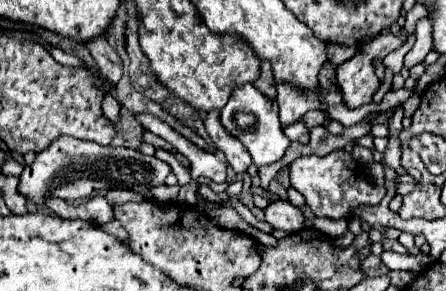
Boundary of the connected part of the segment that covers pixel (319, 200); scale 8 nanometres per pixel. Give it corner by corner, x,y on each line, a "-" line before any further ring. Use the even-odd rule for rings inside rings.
344,149
332,151
324,157
318,157
318,155
298,157
290,165
290,181
292,181
292,187
306,197
306,203
316,217
330,217
330,219
344,217
350,221
352,207
376,205
386,195
386,187
374,185
366,175
364,165
354,161
352,155

